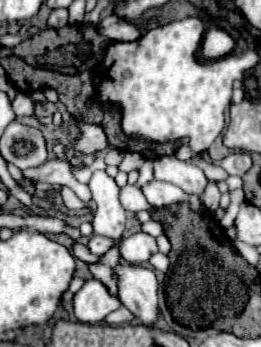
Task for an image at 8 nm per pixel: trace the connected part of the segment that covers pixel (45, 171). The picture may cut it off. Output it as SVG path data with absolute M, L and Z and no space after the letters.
M51 159L47 163L43 163L41 167L35 167L35 169L25 169L23 175L27 179L31 179L33 183L39 183L39 181L45 181L45 183L59 183L59 185L67 185L71 187L81 199L89 199L89 193L87 193L87 187L85 185L79 185L73 177L73 171L71 171L71 161L59 161L59 159Z

